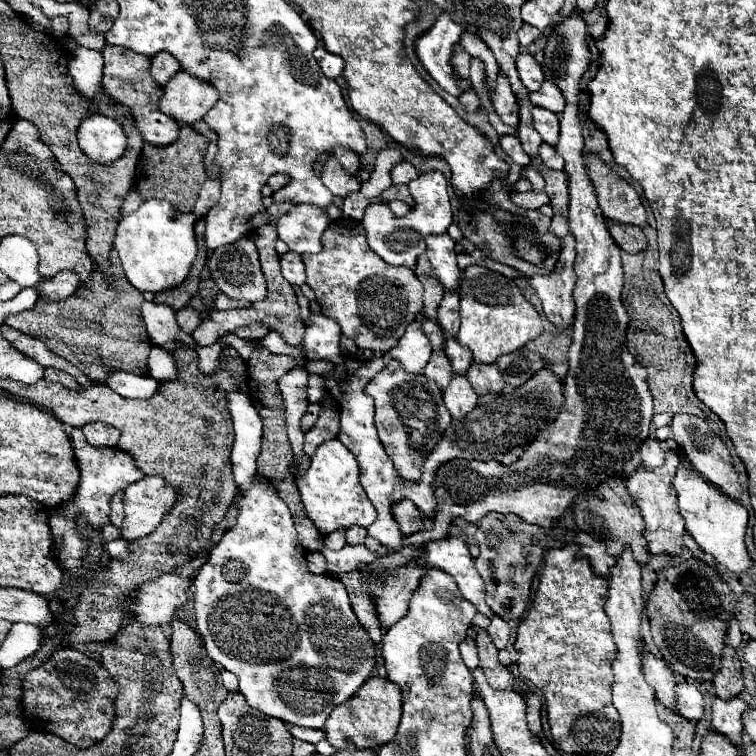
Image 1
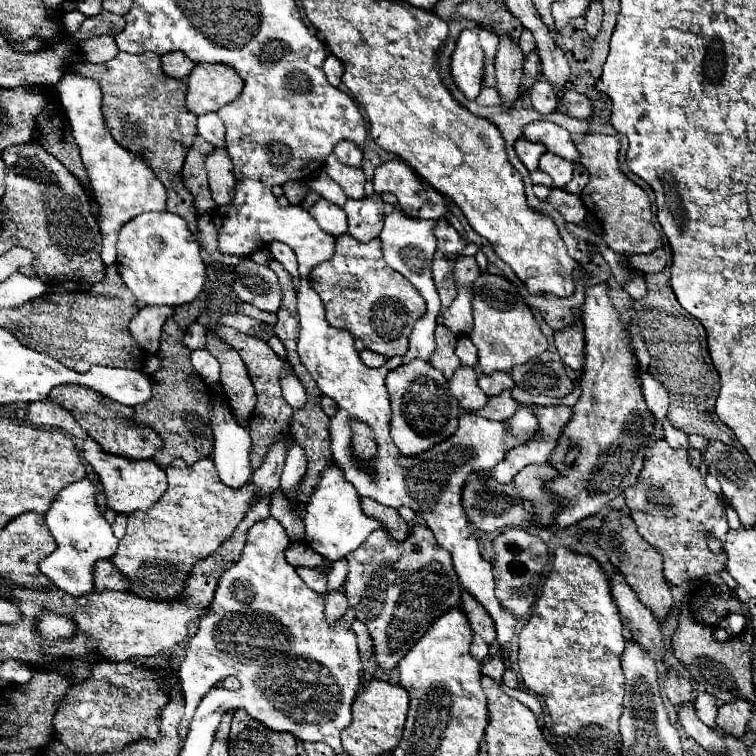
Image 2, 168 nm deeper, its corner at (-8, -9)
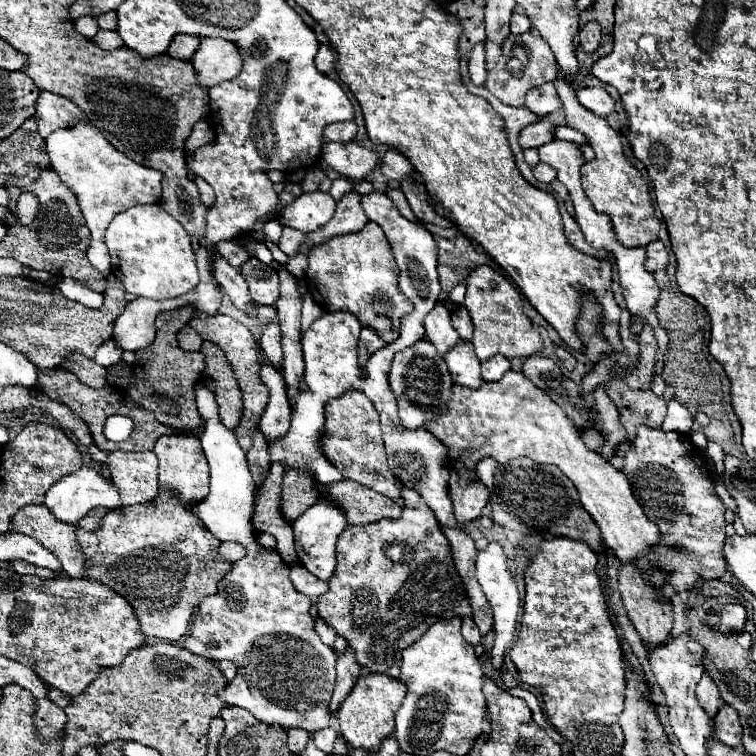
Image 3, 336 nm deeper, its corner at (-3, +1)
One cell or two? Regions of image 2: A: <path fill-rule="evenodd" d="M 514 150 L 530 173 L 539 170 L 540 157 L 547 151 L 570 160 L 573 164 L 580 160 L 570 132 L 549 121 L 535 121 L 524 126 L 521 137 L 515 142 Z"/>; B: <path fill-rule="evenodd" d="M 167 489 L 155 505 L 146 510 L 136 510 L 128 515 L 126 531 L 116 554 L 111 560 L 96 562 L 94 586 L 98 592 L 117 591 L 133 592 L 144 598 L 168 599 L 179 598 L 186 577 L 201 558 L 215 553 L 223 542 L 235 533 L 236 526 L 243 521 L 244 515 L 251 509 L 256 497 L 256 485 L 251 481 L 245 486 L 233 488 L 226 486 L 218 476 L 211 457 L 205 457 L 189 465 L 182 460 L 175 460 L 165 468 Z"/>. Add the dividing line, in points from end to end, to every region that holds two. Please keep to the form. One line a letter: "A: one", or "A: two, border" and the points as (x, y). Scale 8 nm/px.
A: two, border (520, 137), (539, 142), (547, 150)
B: two, border (111, 560), (129, 582), (131, 591)

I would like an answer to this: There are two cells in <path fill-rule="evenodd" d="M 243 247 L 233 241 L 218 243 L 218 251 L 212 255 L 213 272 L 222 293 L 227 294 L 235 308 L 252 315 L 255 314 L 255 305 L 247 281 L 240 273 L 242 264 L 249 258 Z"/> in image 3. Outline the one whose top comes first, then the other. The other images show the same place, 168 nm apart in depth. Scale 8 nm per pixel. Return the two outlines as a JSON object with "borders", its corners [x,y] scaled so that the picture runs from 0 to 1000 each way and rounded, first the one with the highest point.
{"borders":[[[[292,319],[288,321],[287,335],[295,339],[308,354],[317,356],[329,341],[329,335],[321,327],[308,319]]],[[[282,333],[280,344],[283,368],[291,377],[294,388],[300,389],[312,409],[324,413],[324,415],[337,415],[337,403],[329,388],[327,372],[317,361],[317,356],[308,354],[287,333]]]]}

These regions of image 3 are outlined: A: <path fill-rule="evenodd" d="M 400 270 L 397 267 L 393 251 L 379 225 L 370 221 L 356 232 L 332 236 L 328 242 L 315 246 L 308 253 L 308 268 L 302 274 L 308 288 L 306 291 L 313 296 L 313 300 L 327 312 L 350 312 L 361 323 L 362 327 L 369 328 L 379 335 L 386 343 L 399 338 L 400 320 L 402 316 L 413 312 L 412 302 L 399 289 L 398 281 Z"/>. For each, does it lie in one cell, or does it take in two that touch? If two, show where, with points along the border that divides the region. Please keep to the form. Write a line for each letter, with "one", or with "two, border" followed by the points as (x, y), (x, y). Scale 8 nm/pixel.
A: one

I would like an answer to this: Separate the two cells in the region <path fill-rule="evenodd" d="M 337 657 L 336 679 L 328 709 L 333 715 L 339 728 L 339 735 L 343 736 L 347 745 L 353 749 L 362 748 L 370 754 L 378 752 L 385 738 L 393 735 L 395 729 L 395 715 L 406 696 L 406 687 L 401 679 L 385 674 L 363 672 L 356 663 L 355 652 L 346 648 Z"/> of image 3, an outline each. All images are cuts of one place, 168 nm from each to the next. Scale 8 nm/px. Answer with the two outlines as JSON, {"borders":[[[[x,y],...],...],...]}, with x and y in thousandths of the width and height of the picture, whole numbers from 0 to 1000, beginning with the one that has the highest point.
{"borders":[[[[458,857],[455,864],[446,869],[444,898],[434,938],[442,947],[448,939],[454,925],[462,919],[464,911],[472,903],[472,898],[480,893],[480,885],[471,877],[470,862]]],[[[483,889],[454,925],[446,943],[440,950],[448,963],[448,972],[454,974],[459,985],[467,991],[479,989],[489,997],[500,995],[509,976],[520,972],[522,964],[522,946],[537,921],[537,909],[530,898],[524,898],[509,892]]]]}

